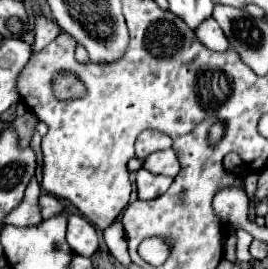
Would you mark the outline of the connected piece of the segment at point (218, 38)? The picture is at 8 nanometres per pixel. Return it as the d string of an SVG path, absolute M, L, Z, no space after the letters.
M213 17L205 19L205 21L197 27L195 33L197 33L199 41L201 41L205 47L213 49L213 51L225 51L225 49L229 47L225 33L221 33L221 27L217 25L217 21L213 21Z

